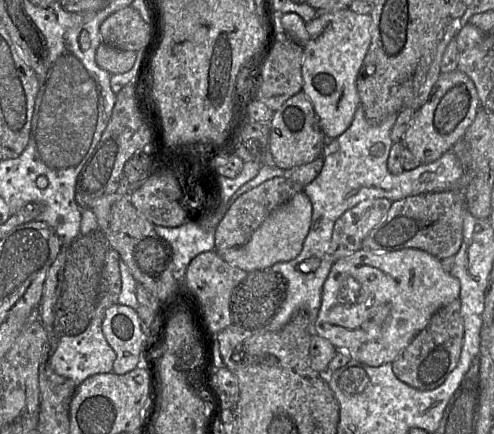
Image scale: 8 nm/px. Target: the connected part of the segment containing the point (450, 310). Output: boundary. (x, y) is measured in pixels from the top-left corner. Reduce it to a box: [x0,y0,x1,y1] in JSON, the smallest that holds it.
[392,298,464,391]

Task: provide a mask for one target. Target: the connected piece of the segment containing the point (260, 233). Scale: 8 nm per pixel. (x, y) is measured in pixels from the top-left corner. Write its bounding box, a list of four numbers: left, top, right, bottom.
[216,191,312,272]

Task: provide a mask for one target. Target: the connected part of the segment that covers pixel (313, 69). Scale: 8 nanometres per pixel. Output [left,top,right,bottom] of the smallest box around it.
[302,10,371,138]

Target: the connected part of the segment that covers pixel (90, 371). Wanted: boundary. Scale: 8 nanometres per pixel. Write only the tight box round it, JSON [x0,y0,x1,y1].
[50,317,116,387]

